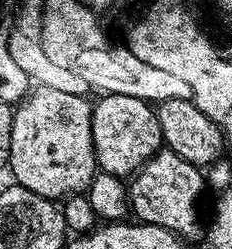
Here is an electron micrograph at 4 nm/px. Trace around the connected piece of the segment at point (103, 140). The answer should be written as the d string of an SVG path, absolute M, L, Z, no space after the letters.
M104 93L100 102L92 105L92 138L96 164L103 172L121 179L131 178L164 145L164 136L158 127L156 110L147 101L129 95Z

